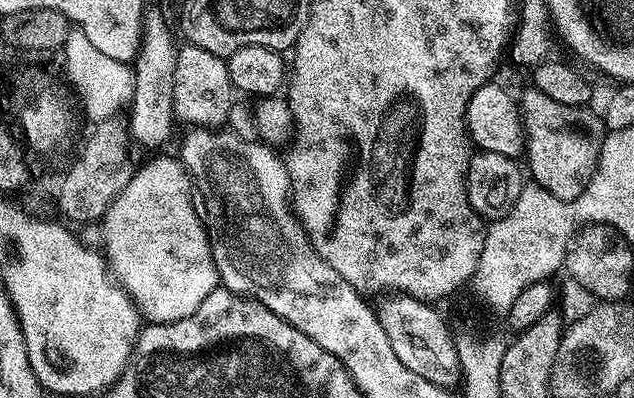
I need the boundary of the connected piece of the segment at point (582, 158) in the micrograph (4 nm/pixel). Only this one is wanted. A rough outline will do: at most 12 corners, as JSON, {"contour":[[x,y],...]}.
{"contour":[[519,96],[532,183],[583,194],[607,135],[592,107]]}

